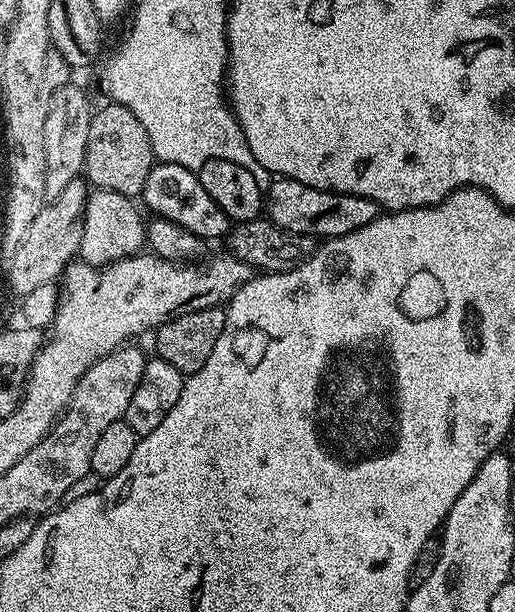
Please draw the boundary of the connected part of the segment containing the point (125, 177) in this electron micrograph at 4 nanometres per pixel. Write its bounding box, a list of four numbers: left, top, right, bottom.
[84,105,154,199]

